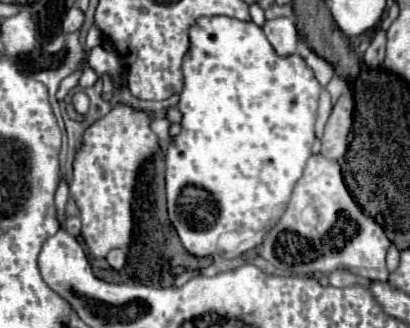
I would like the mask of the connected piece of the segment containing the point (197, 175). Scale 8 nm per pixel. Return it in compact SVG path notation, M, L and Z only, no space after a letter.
M201 17L197 25L191 27L189 37L191 49L183 61L185 87L179 101L183 131L169 145L165 159L167 209L169 221L183 247L193 257L211 257L219 253L219 235L227 231L251 233L247 249L257 247L261 237L265 237L285 213L291 191L311 157L321 85L301 57L279 57L263 29L255 23L231 17Z

